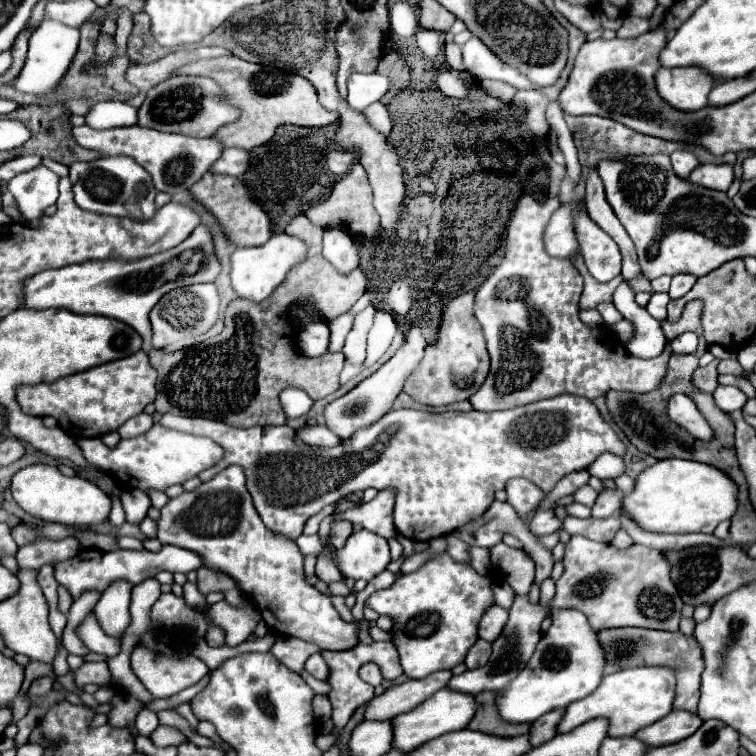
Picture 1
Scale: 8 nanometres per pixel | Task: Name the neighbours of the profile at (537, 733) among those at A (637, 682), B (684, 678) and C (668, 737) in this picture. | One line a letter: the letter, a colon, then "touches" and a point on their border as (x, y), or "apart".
A: touches (560, 721)
B: apart
C: apart

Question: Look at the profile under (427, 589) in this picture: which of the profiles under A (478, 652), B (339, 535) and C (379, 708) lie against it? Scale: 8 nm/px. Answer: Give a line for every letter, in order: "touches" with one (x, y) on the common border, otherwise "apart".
A: touches (469, 649)
B: apart
C: touches (429, 674)

